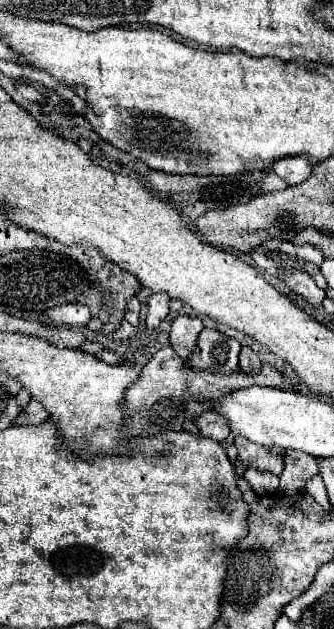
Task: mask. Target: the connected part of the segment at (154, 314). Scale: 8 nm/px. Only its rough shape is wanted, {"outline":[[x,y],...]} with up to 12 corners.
{"outline":[[153,293],[149,299],[147,331],[159,329],[169,315],[169,295]]}

